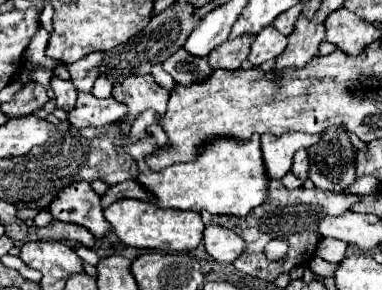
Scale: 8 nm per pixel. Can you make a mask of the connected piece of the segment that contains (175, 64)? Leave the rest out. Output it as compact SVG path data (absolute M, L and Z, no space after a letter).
M176 50L168 60L162 64L164 70L174 78L178 86L188 86L190 82L202 82L206 74L212 74L214 70L208 64L206 58L194 58L192 54L186 54L186 50Z

